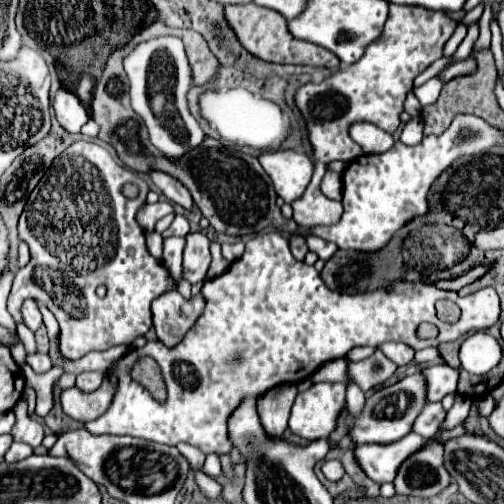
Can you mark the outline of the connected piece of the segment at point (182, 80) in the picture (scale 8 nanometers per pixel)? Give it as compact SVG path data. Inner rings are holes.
M157 37L137 45L133 53L125 57L125 71L131 81L131 105L147 123L151 143L165 157L181 157L205 139L203 129L189 111L187 93L193 85L193 77L179 37Z

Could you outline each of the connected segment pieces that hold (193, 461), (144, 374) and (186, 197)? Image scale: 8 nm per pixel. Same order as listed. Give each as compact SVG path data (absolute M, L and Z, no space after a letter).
M179 443L177 449L179 449L179 453L189 461L191 469L201 469L201 467L203 467L203 463L205 463L205 453L201 453L197 447L193 447L193 445L185 445L185 443Z
M141 357L135 363L133 375L155 395L155 399L159 399L159 401L167 399L167 393L165 393L165 387L163 387L163 377L161 377L161 371L159 371L159 365L155 363L155 359Z
M153 171L149 177L151 177L151 181L163 191L163 195L165 195L167 199L171 199L173 203L179 203L181 207L185 207L185 209L189 209L189 211L195 207L191 195L189 195L189 191L187 191L187 187L181 185L181 183L179 183L177 179L173 179L171 175L161 173L161 171Z

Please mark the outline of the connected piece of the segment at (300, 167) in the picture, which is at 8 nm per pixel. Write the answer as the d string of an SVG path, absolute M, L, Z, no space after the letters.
M291 149L263 153L259 161L271 177L275 193L289 205L295 199L303 197L303 191L311 183L315 171L315 163L309 155Z

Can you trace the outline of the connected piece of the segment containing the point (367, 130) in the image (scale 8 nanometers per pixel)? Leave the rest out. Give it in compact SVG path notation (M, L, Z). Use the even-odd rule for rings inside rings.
M357 121L349 127L349 137L361 145L361 149L365 153L381 153L387 151L393 145L393 137L385 131L381 131L379 127L375 127L373 123L367 121Z

